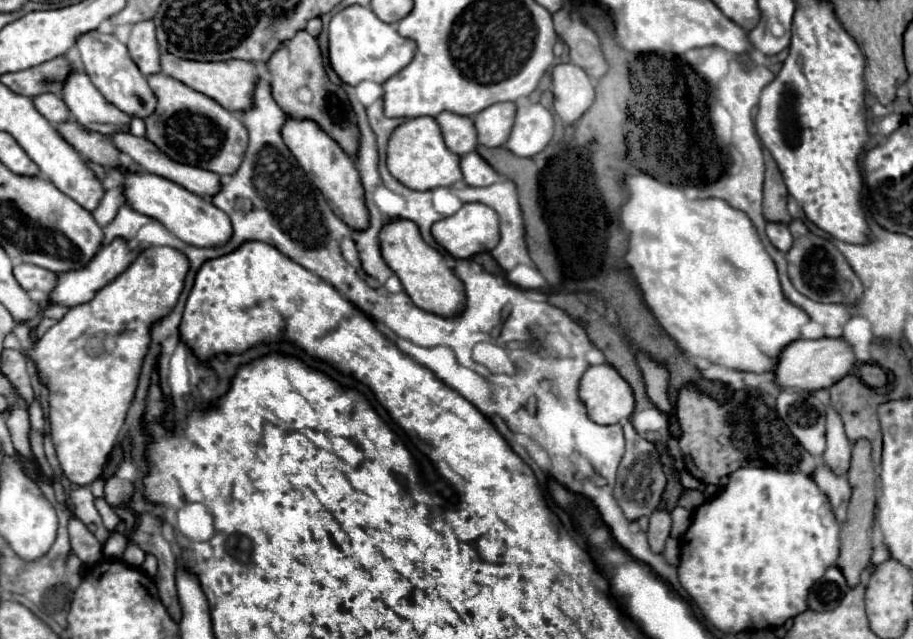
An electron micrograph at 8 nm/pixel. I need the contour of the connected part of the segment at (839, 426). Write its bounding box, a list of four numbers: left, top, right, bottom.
[823,406,851,474]

